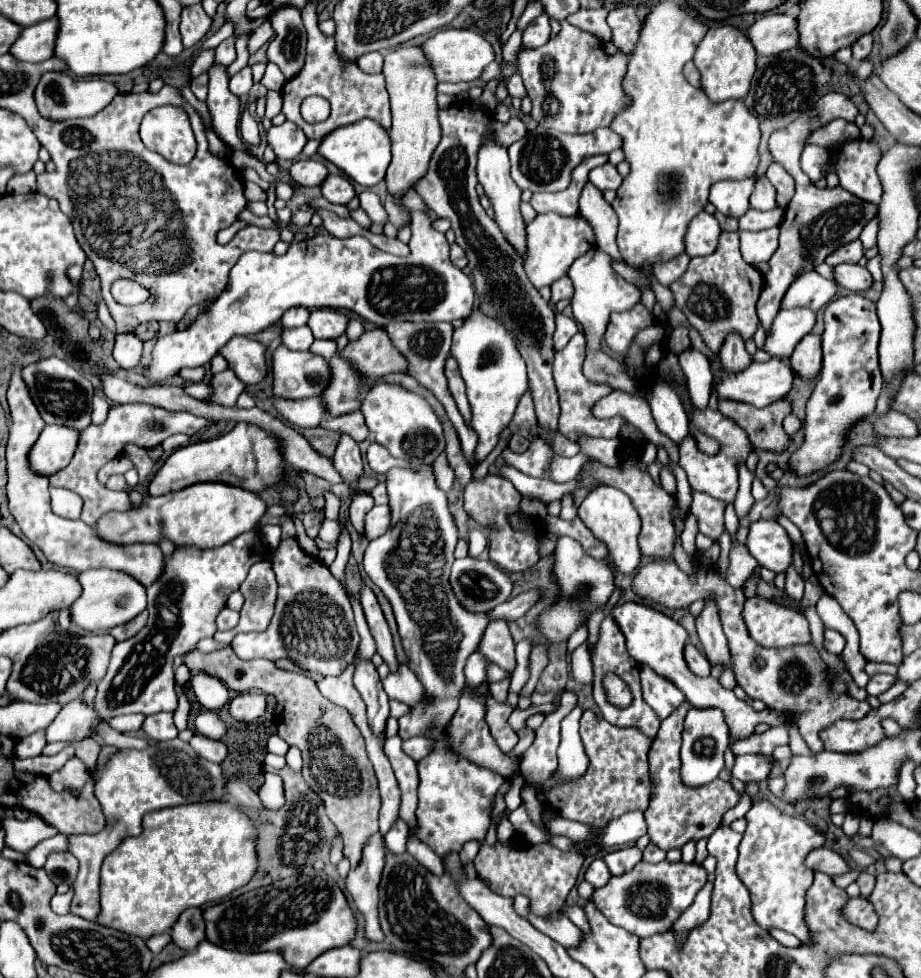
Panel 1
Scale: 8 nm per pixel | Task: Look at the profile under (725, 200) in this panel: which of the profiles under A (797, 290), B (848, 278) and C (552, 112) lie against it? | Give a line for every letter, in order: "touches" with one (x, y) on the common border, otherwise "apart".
A: apart
B: apart
C: apart

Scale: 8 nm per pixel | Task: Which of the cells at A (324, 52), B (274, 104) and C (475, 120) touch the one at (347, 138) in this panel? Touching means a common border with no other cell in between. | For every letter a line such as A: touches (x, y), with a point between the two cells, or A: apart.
A: touches (356, 122)
B: apart
C: apart

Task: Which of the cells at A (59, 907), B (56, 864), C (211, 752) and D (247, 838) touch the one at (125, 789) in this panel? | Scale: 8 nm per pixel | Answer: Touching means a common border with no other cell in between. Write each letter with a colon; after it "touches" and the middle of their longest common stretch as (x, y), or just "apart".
A: touches (71, 900)
B: touches (78, 864)
C: touches (202, 756)
D: touches (137, 835)

